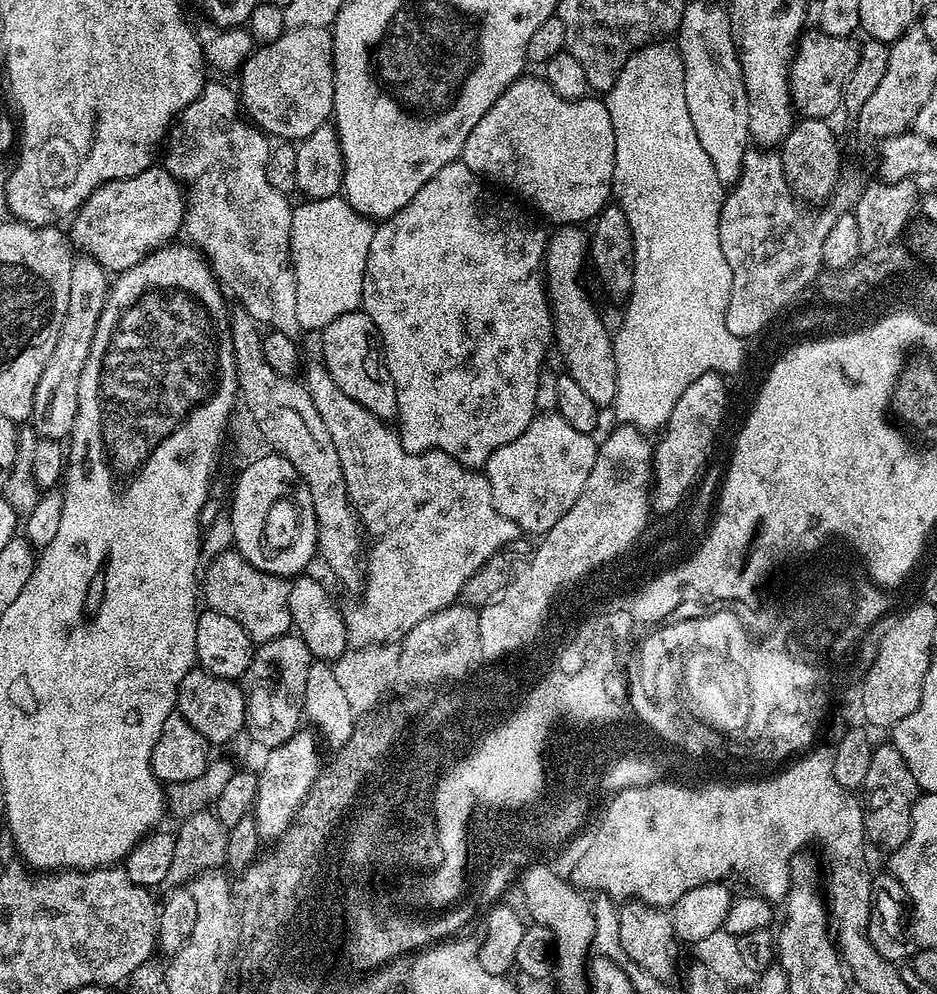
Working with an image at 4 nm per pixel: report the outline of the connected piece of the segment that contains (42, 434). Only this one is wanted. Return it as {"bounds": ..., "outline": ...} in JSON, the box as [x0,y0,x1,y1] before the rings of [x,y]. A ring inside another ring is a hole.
{"bounds":[30,254,109,442],"outline":[[[87,254],[73,259],[70,270],[70,302],[66,306],[66,318],[62,322],[54,354],[50,354],[42,370],[42,378],[38,378],[38,386],[34,390],[30,426],[37,437],[60,442],[63,441],[63,436],[65,439],[72,435],[72,427],[78,414],[78,382],[82,378],[82,366],[86,366],[86,358],[90,358],[94,326],[98,318],[105,315],[104,307],[109,287],[109,273],[104,271],[104,267],[97,260]]]}

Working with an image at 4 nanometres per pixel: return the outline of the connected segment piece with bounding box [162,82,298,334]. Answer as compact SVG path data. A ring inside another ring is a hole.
M205 83L202 94L198 94L198 98L194 98L194 102L190 102L190 106L186 106L180 111L178 119L173 123L166 137L166 152L168 148L168 157L163 157L163 167L174 179L183 182L186 185L186 207L184 210L183 231L188 231L187 239L202 253L205 260L208 261L216 278L223 284L223 287L236 295L236 300L257 320L260 324L265 324L265 329L274 332L286 332L289 334L297 331L298 325L295 316L295 270L292 269L291 260L291 220L293 205L288 205L289 197L285 193L274 190L274 186L270 186L270 182L266 182L266 158L270 140L265 133L261 132L251 120L247 119L242 111L242 105L238 99L237 93L232 92L224 84Z

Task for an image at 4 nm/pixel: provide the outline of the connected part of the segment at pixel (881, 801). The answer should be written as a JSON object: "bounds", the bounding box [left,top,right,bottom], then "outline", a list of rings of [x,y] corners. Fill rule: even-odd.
{"bounds":[862,743,918,854],"outline":[[[877,743],[872,749],[870,766],[866,769],[866,782],[862,789],[864,835],[869,845],[877,844],[888,854],[901,848],[912,829],[912,808],[918,799],[914,774],[906,766],[906,758],[890,743]]]}

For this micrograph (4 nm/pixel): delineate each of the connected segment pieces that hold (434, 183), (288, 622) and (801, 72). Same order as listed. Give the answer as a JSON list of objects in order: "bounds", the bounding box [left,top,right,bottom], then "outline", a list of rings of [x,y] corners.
[{"bounds":[362,162,553,470],"outline":[[[462,162],[442,166],[402,210],[398,210],[387,220],[375,225],[373,241],[370,242],[369,256],[366,258],[365,280],[362,286],[362,310],[374,322],[380,335],[380,347],[384,353],[384,365],[394,382],[396,391],[396,414],[398,435],[407,452],[445,452],[453,456],[459,464],[473,470],[487,465],[490,454],[506,442],[514,442],[526,426],[538,415],[536,392],[540,389],[540,373],[545,367],[544,355],[553,347],[552,306],[548,299],[546,277],[544,275],[544,251],[548,248],[549,233],[543,232],[522,209],[519,203],[499,200],[492,192],[484,189],[485,181],[471,172]]]},{"bounds":[202,550,292,646],"outline":[[[235,550],[221,553],[220,556],[213,558],[202,572],[202,600],[209,609],[218,614],[226,614],[226,618],[234,618],[242,630],[252,639],[253,645],[259,646],[270,642],[279,636],[289,635],[292,628],[292,615],[288,599],[290,590],[289,581],[283,576],[275,576],[269,572],[263,572],[254,567],[250,562],[246,562],[244,556]]]},{"bounds":[788,30,859,120],"outline":[[[819,30],[805,31],[796,42],[792,64],[788,67],[788,81],[792,91],[792,103],[797,113],[810,120],[832,118],[842,108],[844,84],[850,78],[854,66],[858,66],[859,47],[846,36],[831,36]]]}]

